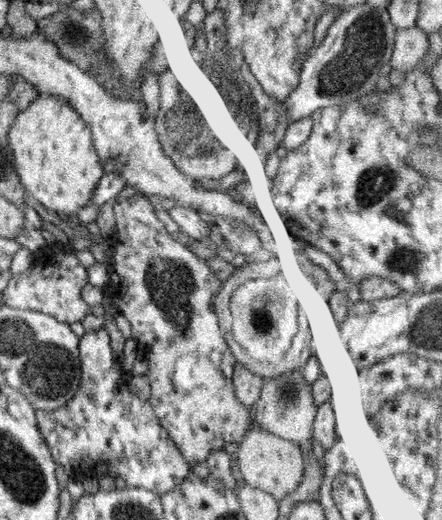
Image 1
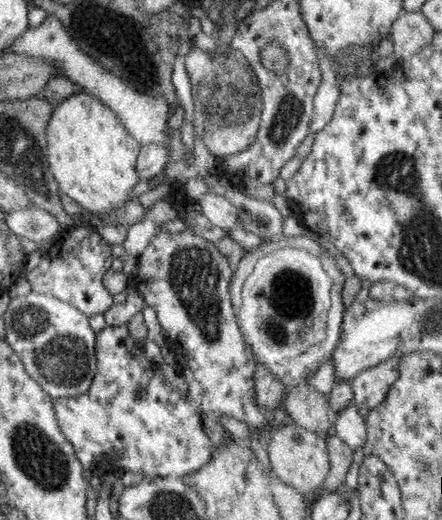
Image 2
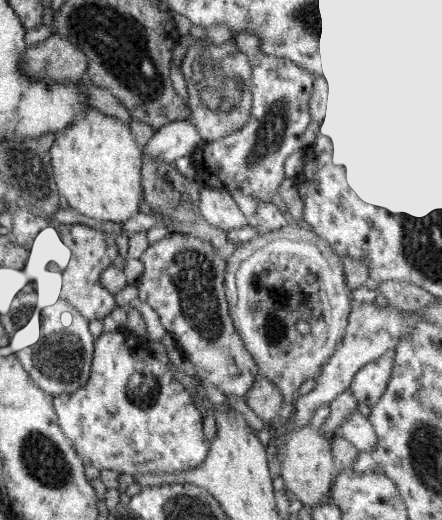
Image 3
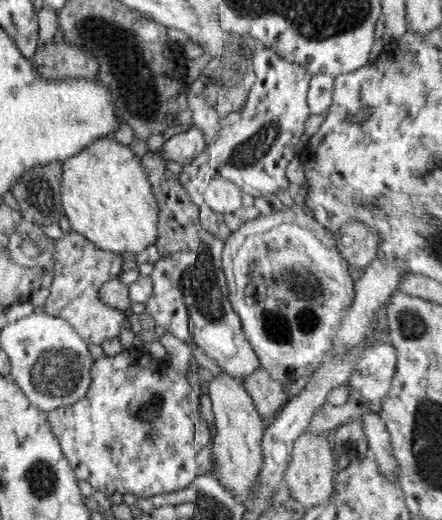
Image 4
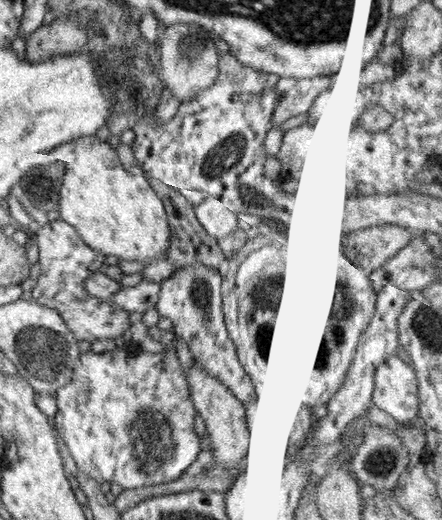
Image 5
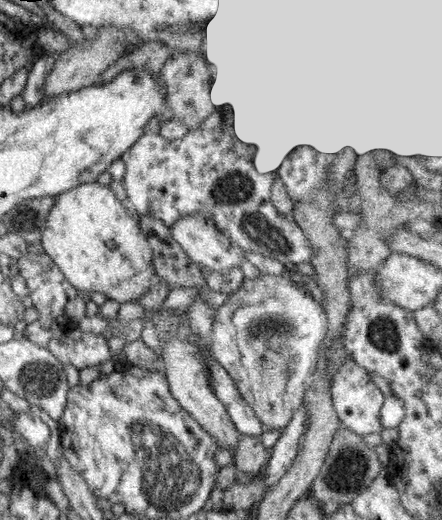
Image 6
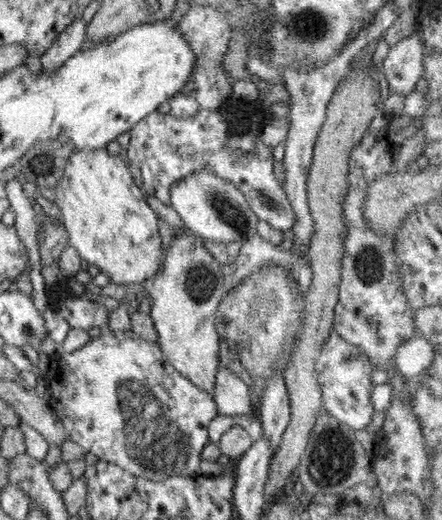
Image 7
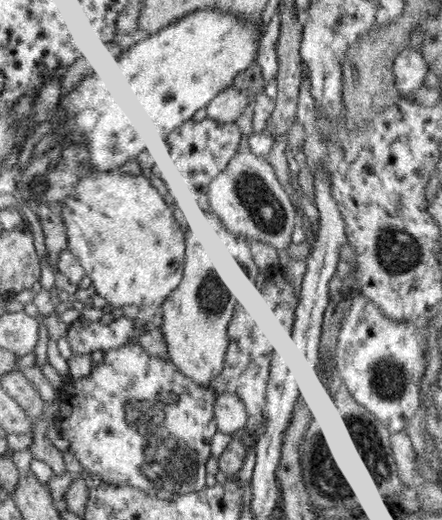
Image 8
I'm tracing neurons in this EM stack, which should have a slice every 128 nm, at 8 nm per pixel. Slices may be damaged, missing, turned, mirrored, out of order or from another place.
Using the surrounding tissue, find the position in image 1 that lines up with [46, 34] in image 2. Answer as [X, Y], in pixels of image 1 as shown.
[30, 45]

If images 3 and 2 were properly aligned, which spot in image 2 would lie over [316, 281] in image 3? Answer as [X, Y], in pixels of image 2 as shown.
[316, 288]

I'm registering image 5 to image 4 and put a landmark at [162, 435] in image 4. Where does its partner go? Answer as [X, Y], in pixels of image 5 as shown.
[151, 427]

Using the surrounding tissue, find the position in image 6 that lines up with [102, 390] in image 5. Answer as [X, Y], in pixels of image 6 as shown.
[98, 413]

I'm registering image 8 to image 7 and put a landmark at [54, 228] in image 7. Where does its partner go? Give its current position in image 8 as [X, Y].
[53, 248]

